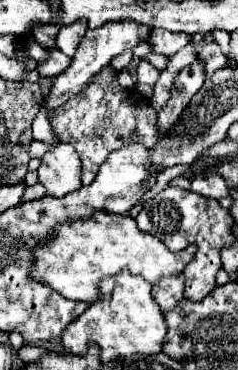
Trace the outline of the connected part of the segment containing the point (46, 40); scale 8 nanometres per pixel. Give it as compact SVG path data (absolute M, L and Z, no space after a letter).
M42 23L36 25L28 35L34 35L34 39L44 47L44 49L52 49L56 47L56 33L58 33L60 25L56 23Z

